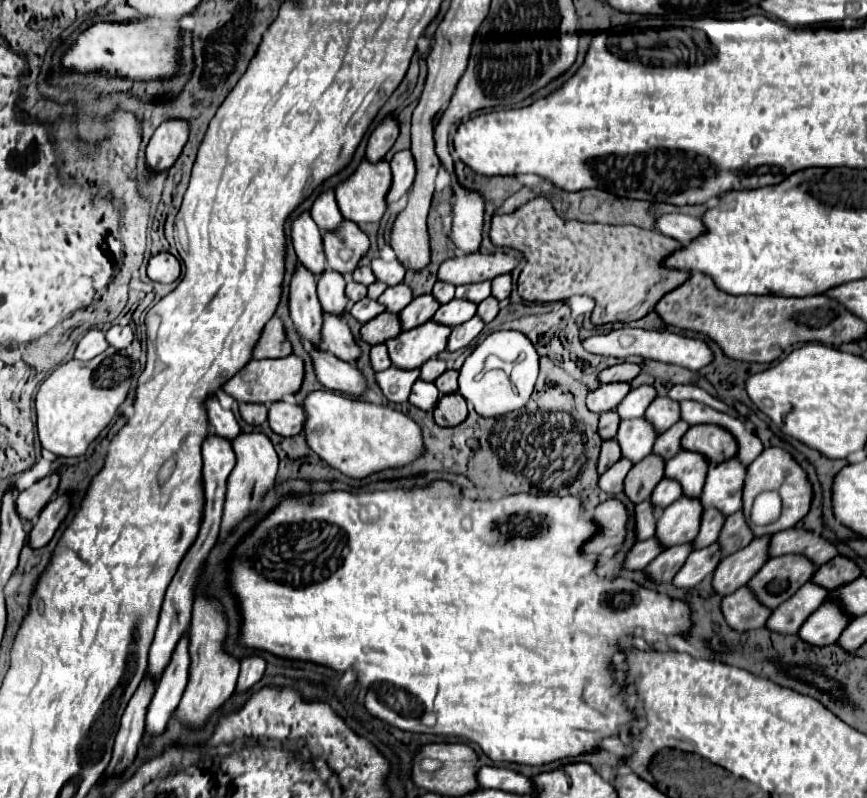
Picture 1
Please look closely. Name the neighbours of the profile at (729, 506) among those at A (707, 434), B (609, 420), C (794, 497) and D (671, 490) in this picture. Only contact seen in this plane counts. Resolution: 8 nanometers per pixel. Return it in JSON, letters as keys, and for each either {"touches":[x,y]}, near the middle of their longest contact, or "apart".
{"A":{"touches":[722,462]},"B":"apart","C":{"touches":[742,487]},"D":"apart"}

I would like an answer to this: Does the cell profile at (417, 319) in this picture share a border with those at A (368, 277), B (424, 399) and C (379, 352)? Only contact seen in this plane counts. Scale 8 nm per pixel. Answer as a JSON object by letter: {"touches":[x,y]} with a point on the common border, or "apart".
{"A":"apart","B":"apart","C":"apart"}

